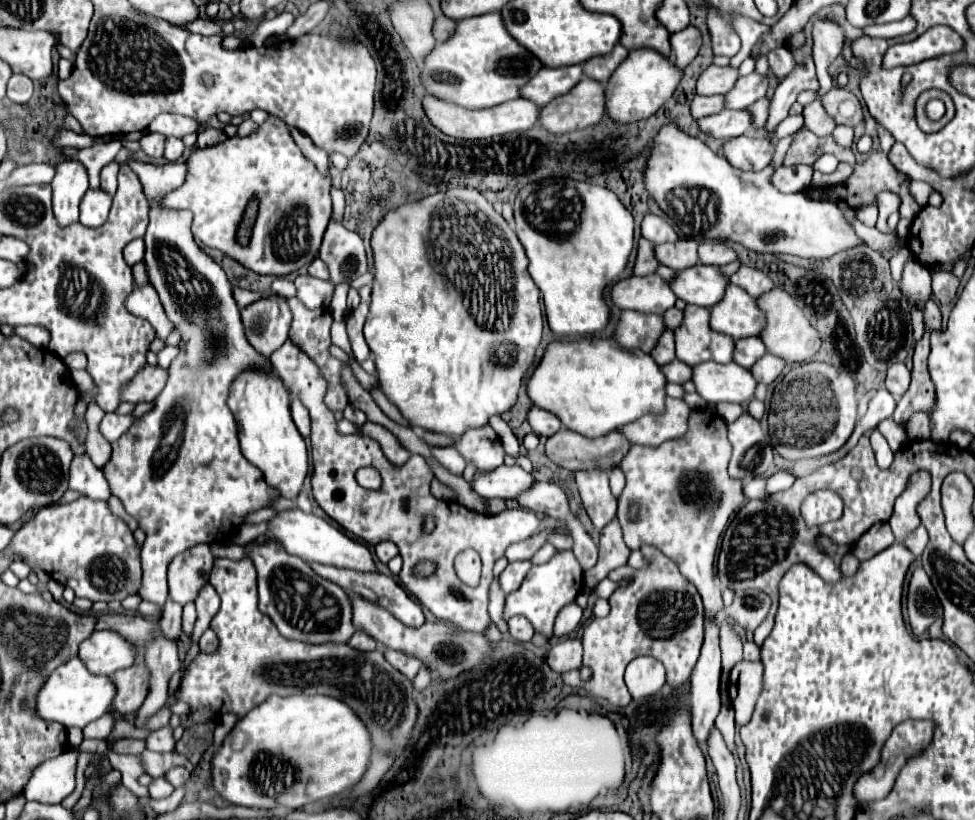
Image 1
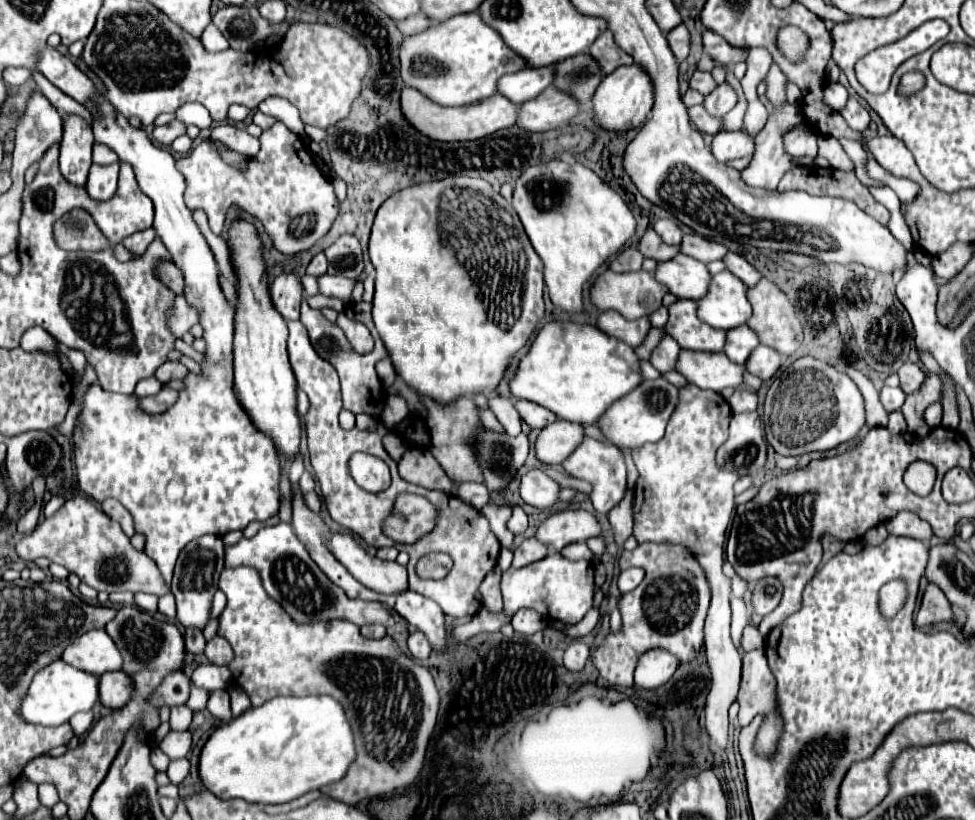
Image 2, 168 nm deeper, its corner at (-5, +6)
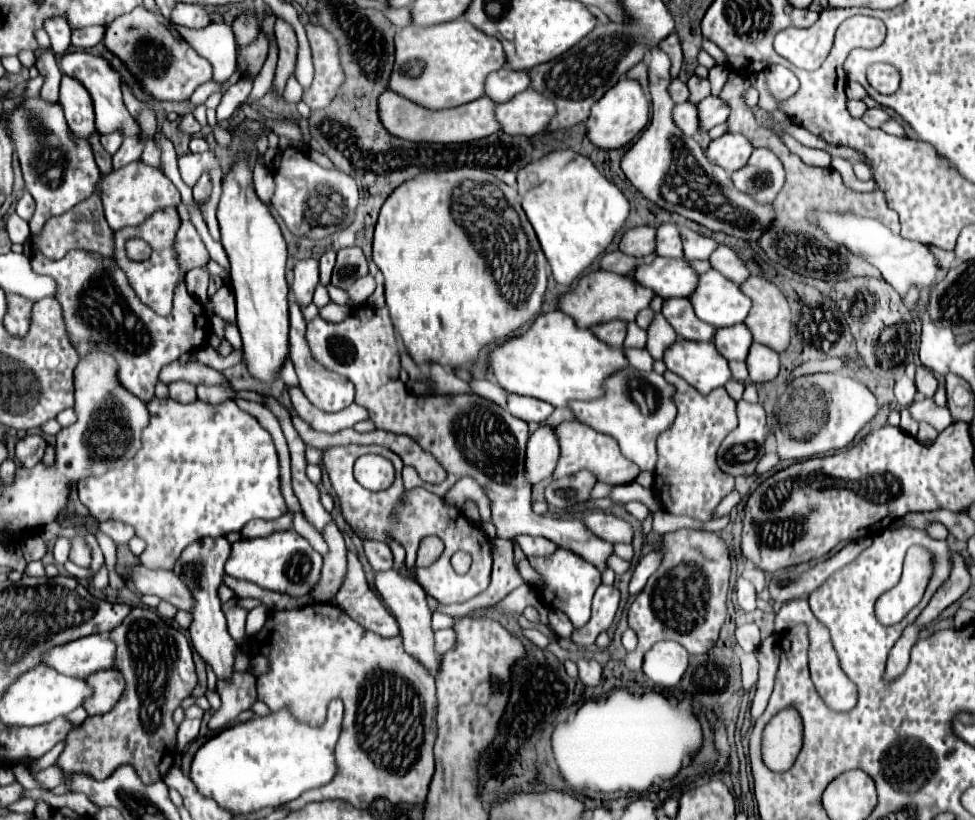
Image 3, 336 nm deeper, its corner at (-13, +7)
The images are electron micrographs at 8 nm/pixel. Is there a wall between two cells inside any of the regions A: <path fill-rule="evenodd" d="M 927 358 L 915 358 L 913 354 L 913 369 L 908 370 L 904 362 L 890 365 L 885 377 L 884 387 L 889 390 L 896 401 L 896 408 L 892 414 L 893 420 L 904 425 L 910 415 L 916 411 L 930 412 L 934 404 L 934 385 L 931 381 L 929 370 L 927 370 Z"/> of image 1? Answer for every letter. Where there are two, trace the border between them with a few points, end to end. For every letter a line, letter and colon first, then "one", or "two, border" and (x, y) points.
A: two, border (910, 372), (908, 387), (897, 401)

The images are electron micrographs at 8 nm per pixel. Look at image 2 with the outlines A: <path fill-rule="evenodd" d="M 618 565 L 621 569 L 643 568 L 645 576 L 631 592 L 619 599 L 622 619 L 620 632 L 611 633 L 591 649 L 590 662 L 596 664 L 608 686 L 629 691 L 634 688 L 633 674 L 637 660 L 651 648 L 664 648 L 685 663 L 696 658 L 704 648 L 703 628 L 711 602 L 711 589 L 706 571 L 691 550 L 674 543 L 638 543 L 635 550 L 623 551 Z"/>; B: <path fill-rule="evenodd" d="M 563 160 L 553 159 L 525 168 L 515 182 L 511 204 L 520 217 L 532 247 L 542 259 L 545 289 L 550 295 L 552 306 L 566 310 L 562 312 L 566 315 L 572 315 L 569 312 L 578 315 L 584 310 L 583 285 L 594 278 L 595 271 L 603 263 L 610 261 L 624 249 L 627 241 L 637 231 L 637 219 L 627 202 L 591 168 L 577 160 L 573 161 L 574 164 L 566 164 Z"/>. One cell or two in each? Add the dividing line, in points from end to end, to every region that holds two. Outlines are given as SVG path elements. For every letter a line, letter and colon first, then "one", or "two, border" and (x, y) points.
A: one
B: one

